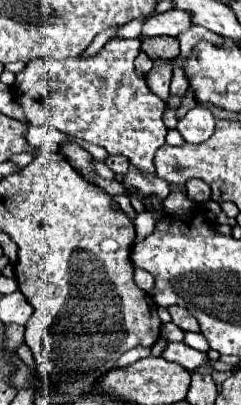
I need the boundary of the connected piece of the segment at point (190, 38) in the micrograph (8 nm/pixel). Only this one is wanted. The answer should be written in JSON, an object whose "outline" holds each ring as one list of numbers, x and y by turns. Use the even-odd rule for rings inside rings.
{"outline":[[190,25,190,29,186,29,186,31,182,31,182,33,178,35,182,59,188,57,190,49,192,49,200,39,212,41,212,43,216,43,216,45,222,45,222,43,224,43,224,37,218,37,216,33,210,33,210,31,206,31,206,29,202,29,200,25]]}

